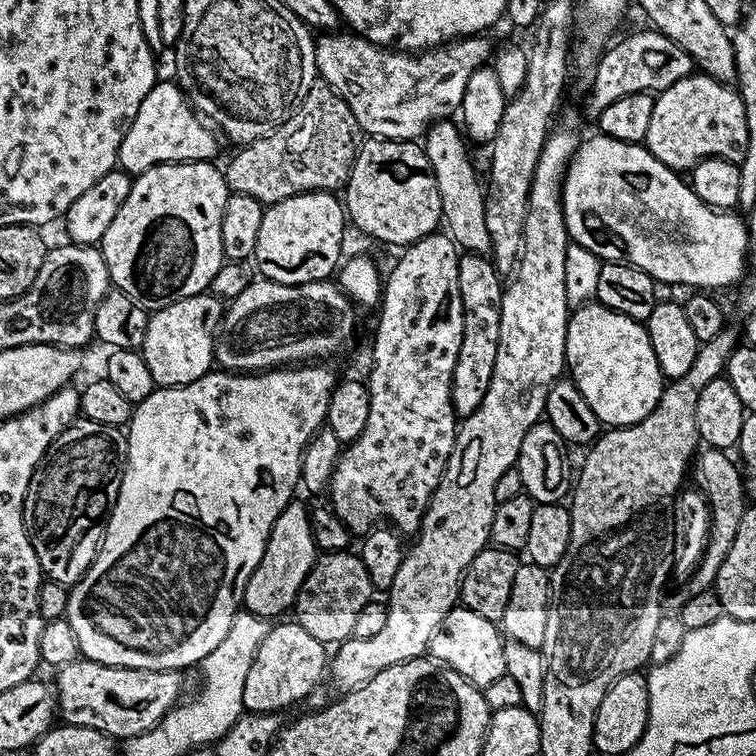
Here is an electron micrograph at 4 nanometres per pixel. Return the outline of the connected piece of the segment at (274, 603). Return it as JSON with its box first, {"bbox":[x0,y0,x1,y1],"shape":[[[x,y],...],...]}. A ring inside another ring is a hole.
{"bbox":[242,502,318,618],"shape":[[[299,502],[288,504],[278,514],[274,526],[268,535],[266,550],[250,578],[246,582],[246,590],[242,601],[247,611],[255,616],[280,618],[284,611],[291,609],[296,603],[296,595],[306,582],[306,574],[310,574],[313,564],[318,559],[318,549],[308,521],[309,509],[303,508]]]}

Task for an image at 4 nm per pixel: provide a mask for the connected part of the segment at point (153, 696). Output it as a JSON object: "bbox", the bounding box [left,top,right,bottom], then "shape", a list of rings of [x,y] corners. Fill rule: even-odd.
{"bbox":[54,658,185,741],"shape":[[[83,658],[59,665],[57,672],[60,673],[54,683],[54,699],[59,719],[66,724],[102,730],[107,736],[121,741],[149,732],[170,709],[176,707],[185,676],[180,670],[106,666]]]}

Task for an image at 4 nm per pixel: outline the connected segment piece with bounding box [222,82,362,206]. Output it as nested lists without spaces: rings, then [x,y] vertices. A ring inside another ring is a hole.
[[[317,82],[310,86],[282,127],[235,149],[236,153],[229,158],[228,165],[223,165],[224,181],[228,184],[229,193],[237,192],[258,198],[258,202],[265,206],[277,204],[291,196],[301,196],[304,192],[335,193],[347,185],[361,143],[362,133],[354,114],[350,114],[350,106],[342,102],[340,95],[330,85]]]

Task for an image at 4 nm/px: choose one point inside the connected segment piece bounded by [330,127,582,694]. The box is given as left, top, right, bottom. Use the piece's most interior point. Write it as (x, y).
(532, 337)

